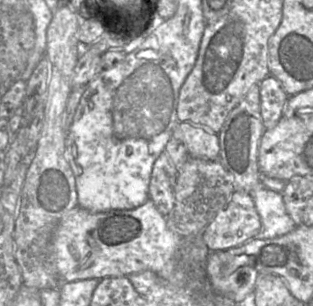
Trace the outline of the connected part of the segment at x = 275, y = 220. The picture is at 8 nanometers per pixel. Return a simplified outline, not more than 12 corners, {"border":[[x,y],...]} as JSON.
{"border":[[263,186],[251,196],[261,221],[259,238],[296,228],[282,193]]}

